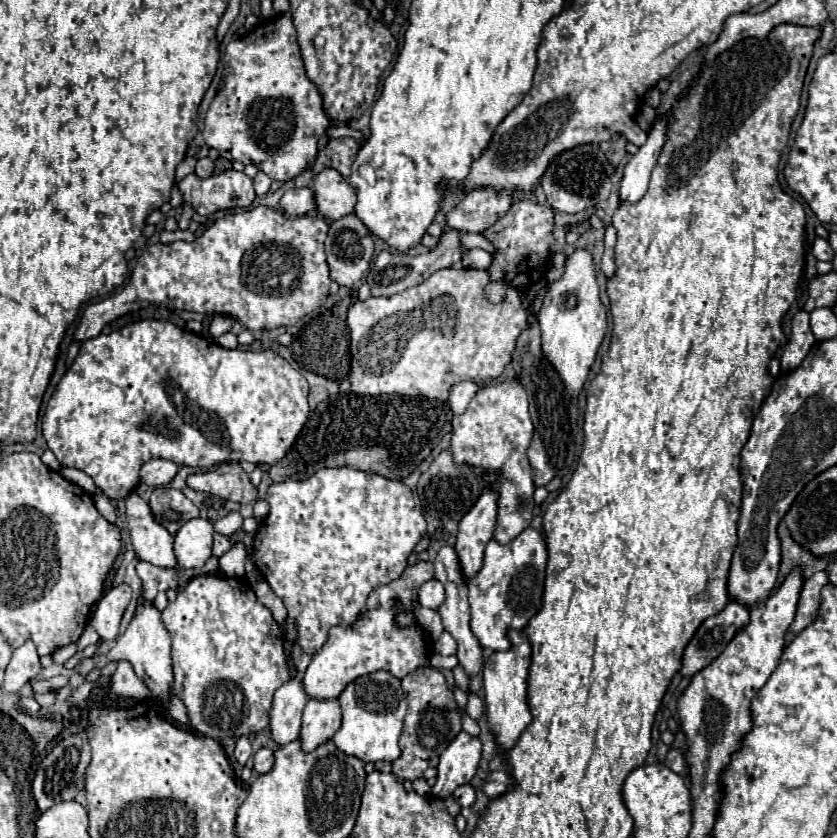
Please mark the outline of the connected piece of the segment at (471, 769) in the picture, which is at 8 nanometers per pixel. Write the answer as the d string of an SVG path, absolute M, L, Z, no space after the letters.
M461 732L441 754L437 766L437 784L431 788L433 796L449 798L457 786L469 784L481 760L481 742L475 736Z

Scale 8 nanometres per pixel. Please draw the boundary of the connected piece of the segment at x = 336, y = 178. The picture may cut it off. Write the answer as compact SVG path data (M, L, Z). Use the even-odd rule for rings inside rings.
M325 168L315 176L313 192L317 200L317 210L327 220L337 220L351 214L357 204L357 192L333 168Z

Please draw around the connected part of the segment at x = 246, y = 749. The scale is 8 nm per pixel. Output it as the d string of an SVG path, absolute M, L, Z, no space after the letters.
M241 736L241 738L237 740L237 744L235 744L235 758L237 758L237 762L239 762L241 766L245 766L245 762L249 760L251 754L253 754L253 750L251 750L249 738L247 738L247 736Z

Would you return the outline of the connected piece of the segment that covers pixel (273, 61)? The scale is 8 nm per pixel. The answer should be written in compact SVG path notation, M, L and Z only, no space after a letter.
M291 14L273 16L241 40L231 40L221 58L223 90L205 116L203 138L227 160L255 164L271 180L293 180L317 154L317 142L329 126L321 96L305 76Z

